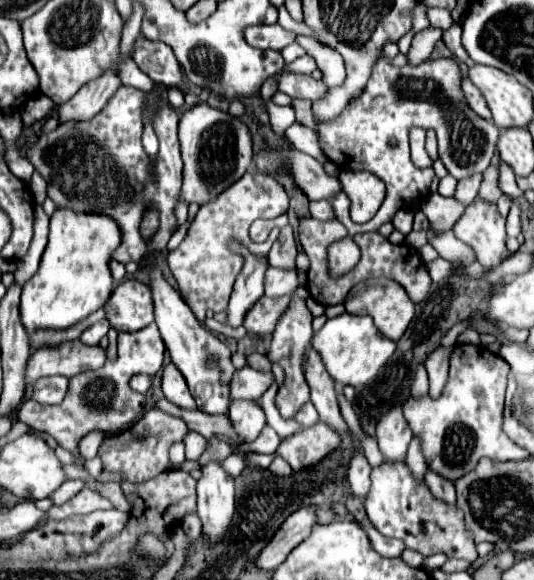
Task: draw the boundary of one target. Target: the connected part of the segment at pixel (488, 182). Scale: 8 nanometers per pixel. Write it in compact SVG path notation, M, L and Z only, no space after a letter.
M499 156L493 158L491 166L483 172L483 182L481 182L481 190L477 194L477 198L489 202L489 204L495 204L499 198L501 198L501 190L497 186L497 162L499 162Z

